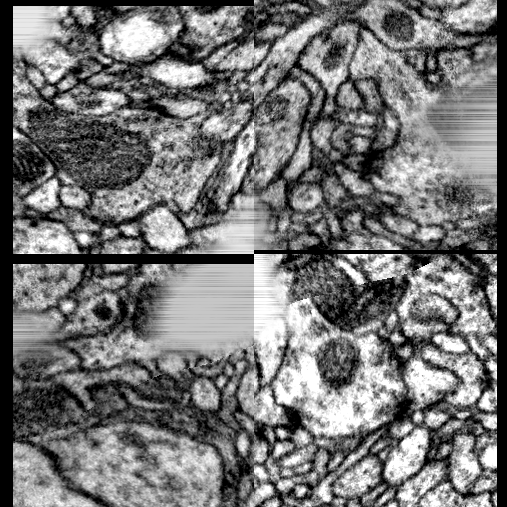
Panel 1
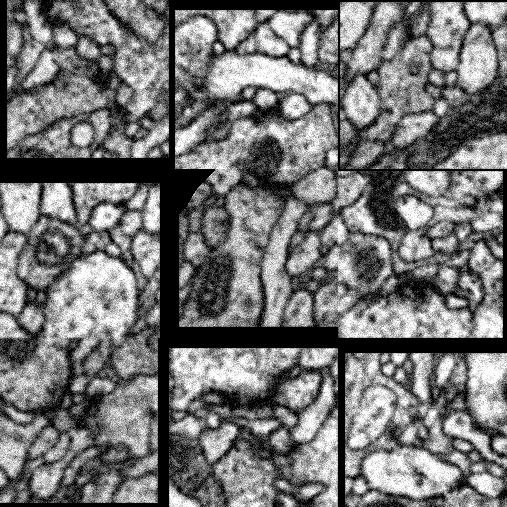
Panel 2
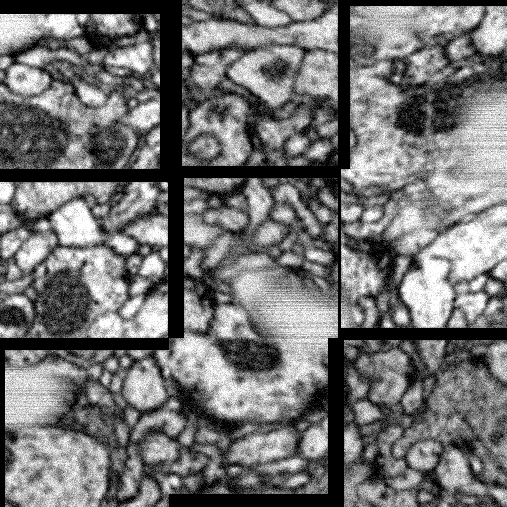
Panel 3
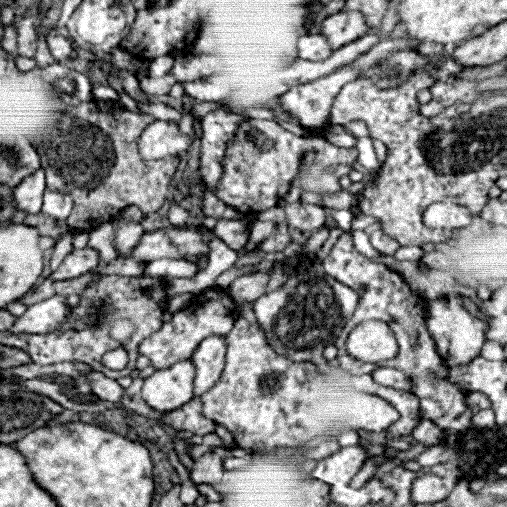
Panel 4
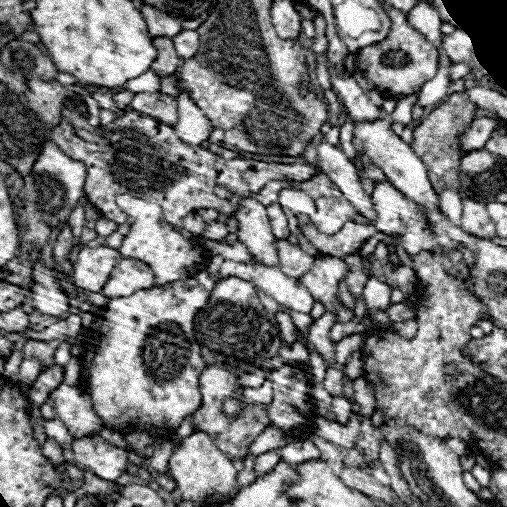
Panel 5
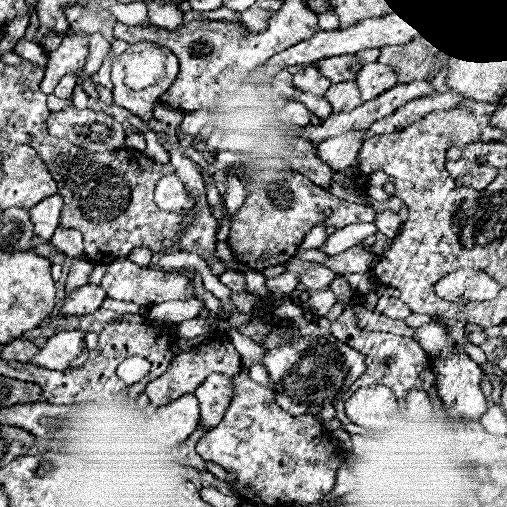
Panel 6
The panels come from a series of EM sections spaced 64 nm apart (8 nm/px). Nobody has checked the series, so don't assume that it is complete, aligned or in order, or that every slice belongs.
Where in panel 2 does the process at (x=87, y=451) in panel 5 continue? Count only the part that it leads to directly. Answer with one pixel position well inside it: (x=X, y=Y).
(x=490, y=319)

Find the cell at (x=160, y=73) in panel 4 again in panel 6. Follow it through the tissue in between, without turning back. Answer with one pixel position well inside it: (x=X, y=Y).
(x=193, y=122)

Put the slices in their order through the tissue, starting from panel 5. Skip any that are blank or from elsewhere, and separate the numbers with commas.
5, 3, 1, 4, 6, 2

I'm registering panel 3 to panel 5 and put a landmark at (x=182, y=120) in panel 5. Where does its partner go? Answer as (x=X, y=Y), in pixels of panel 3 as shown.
(x=60, y=227)

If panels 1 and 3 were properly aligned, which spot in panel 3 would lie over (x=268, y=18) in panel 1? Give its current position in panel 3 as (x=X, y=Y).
(x=196, y=23)

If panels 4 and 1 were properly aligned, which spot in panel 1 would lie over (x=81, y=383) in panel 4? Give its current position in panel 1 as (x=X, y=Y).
(x=176, y=384)

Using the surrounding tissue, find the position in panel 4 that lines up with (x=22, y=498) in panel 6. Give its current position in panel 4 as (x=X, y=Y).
(x=53, y=462)

